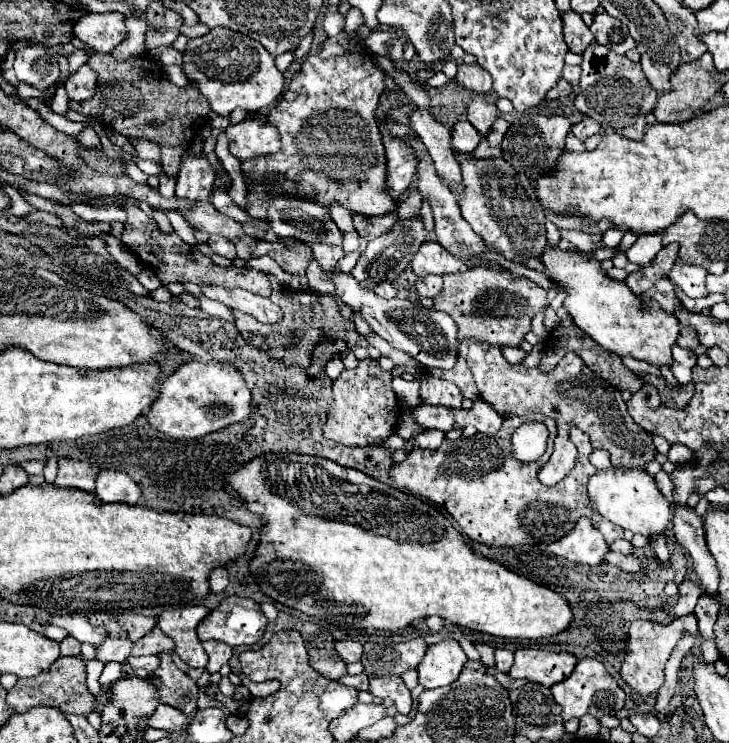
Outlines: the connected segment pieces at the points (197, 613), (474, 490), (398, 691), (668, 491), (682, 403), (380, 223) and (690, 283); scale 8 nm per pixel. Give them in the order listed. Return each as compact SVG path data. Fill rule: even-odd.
M190 605L180 607L172 611L164 611L158 617L158 627L176 643L178 657L188 667L206 667L208 655L196 635L198 623L208 615L208 609L204 605Z
M528 415L504 419L502 429L496 435L476 433L472 437L460 437L456 441L444 439L438 449L412 449L404 463L398 463L390 469L390 477L404 489L412 491L418 497L426 498L431 503L440 505L446 513L450 513L462 533L484 545L536 545L536 543L552 543L562 539L574 529L574 523L580 517L590 517L592 525L602 533L604 541L612 545L618 539L618 527L606 521L602 515L594 513L586 495L586 479L596 471L588 461L592 453L592 445L586 433L570 431L570 441L578 449L578 459L574 469L554 487L546 487L538 481L536 473L542 463L552 455L552 443L556 437L556 427L550 417L544 415ZM526 421L542 421L548 431L548 449L540 461L520 463L514 459L510 437L514 427Z
M396 675L392 677L374 677L370 679L370 693L380 699L392 699L398 713L408 715L412 711L412 697L404 681Z
M660 471L658 475L656 475L656 485L658 485L658 489L668 497L668 499L672 499L672 481L670 481L670 477L664 473L664 471Z
M652 377L652 379L644 379L644 381L650 383L650 385L654 385L658 389L658 393L660 393L662 403L666 407L672 407L672 409L684 409L690 403L690 399L694 397L694 383L692 381L688 385L682 385L678 391L668 391L662 377L660 379Z
M390 211L386 215L378 215L378 217L364 217L364 215L352 213L352 217L354 217L354 227L356 227L358 235L364 239L374 239L374 237L382 235L386 229L390 229L390 225L396 223L398 211Z
M674 265L668 273L668 279L680 287L688 297L706 297L706 271L702 267L690 267L690 265Z

